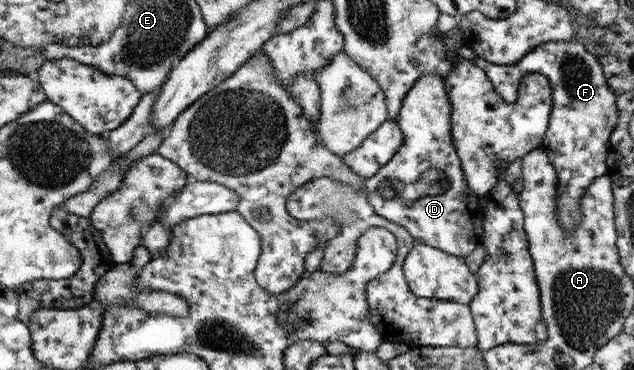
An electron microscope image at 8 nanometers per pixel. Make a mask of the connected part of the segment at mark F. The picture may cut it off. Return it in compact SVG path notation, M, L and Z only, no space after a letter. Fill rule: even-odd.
M576 39L536 46L515 64L496 65L478 57L474 63L487 73L505 102L514 103L517 100L519 88L523 86L528 73L541 73L549 79L552 109L550 124L540 149L547 153L560 179L560 193L556 197L560 228L566 232L574 230L582 220L580 200L592 182L608 172L606 155L611 133L618 123L618 94L609 85L601 63Z

